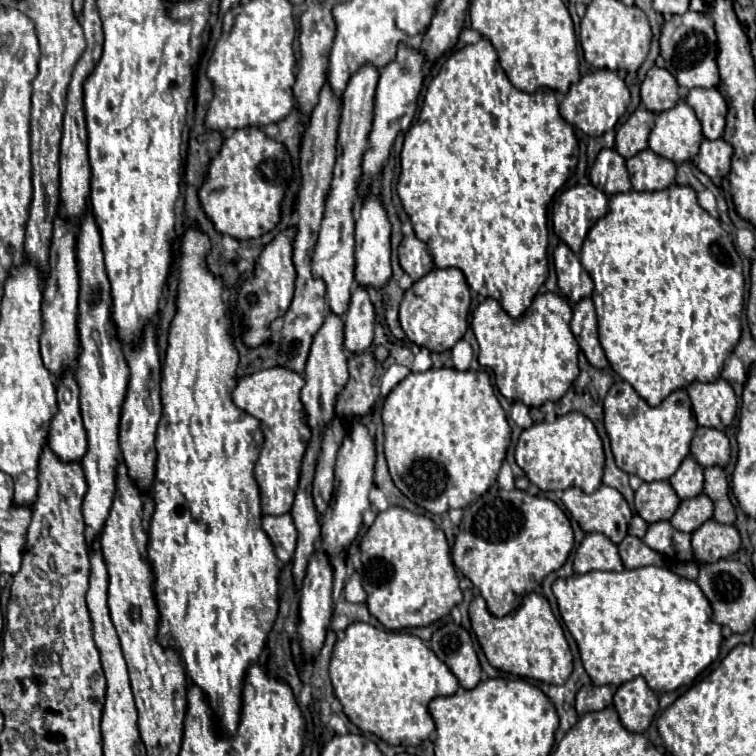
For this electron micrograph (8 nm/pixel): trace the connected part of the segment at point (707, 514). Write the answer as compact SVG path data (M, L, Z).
M702 492L694 498L682 500L676 514L670 518L670 524L680 532L694 532L696 528L700 528L700 524L712 518L712 512L714 512L714 504Z

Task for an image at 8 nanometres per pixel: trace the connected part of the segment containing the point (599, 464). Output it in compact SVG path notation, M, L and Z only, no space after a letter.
M568 412L554 422L538 422L520 434L516 444L516 464L526 472L528 480L540 490L564 490L570 486L594 492L602 486L604 446L596 426L580 412Z

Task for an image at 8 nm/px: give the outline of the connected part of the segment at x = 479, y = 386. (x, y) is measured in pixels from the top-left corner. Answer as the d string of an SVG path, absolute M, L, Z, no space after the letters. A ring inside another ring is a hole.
M430 368L426 372L410 372L386 396L382 422L386 436L384 454L394 484L414 504L432 514L466 508L472 500L478 500L496 482L512 434L506 414L494 394L490 376L484 370L460 372L454 368Z

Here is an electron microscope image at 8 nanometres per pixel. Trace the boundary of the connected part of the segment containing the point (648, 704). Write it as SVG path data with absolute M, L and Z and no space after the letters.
M634 678L616 690L614 708L620 714L624 728L642 734L658 712L658 694L648 688L644 678Z

